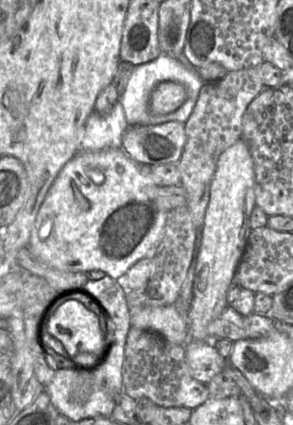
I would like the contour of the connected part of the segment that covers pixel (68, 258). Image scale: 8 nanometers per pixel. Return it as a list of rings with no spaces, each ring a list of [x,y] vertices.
[[[122,148],[77,152],[60,170],[37,212],[28,243],[31,253],[63,272],[101,270],[114,279],[126,274],[140,259],[153,256],[171,210],[160,203],[149,166],[131,159]]]

